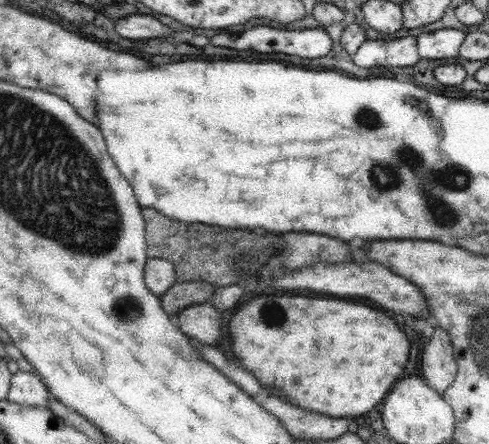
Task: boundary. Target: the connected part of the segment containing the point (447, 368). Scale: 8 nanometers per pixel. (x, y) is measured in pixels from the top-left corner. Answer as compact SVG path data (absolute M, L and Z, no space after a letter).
M435 326L433 336L421 355L425 382L440 394L444 394L458 374L458 364L450 335L443 328Z

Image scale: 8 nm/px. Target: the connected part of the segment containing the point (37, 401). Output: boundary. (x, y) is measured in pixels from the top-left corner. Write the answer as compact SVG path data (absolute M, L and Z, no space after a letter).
M19 370L12 377L7 400L24 406L48 407L48 389L34 372Z

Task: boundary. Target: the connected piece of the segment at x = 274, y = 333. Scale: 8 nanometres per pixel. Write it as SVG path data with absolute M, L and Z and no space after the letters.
M262 296L250 299L236 308L228 322L232 354L262 386L274 388L276 396L288 398L294 406L320 414L338 417L360 417L382 400L408 362L410 342L406 334L382 312L362 304L302 298L302 296Z

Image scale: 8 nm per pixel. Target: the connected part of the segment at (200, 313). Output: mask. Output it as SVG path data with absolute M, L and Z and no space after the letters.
M210 302L200 305L190 305L188 308L179 310L176 314L177 321L180 322L180 330L183 334L196 339L204 345L218 346L218 340L222 339L222 316L217 308L212 308Z

